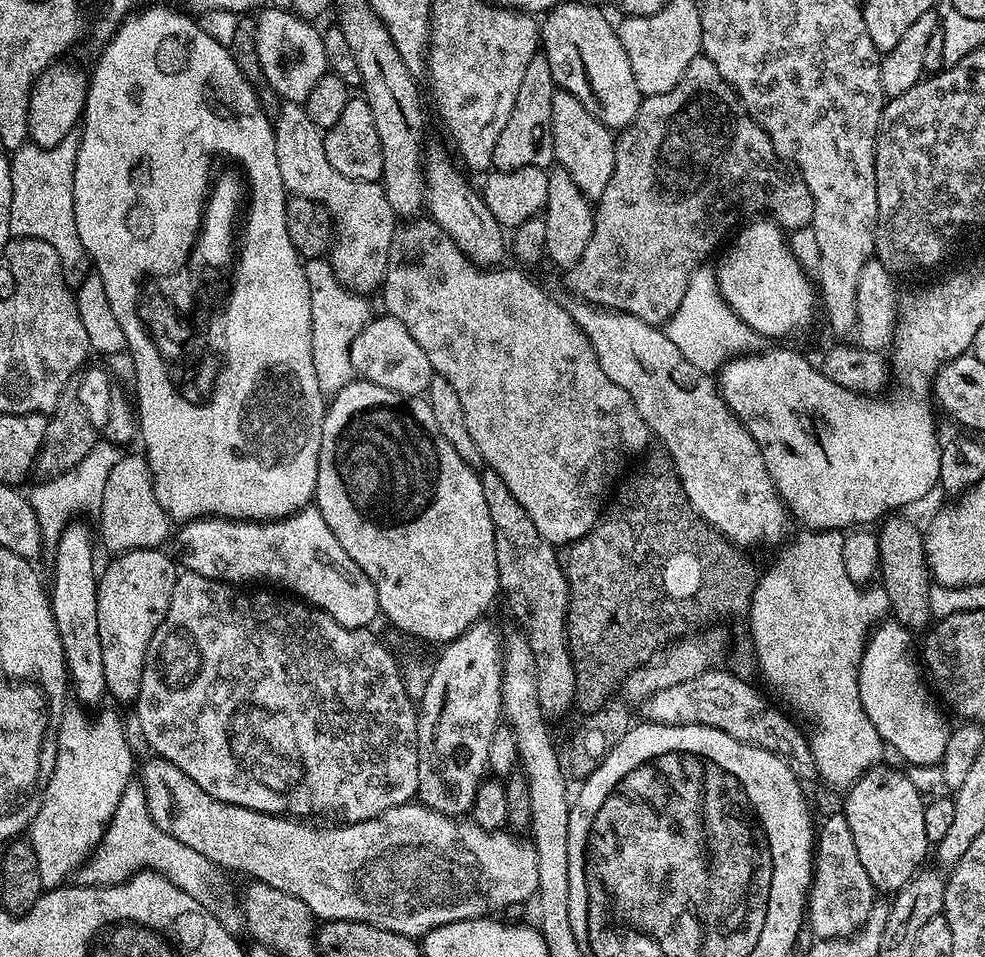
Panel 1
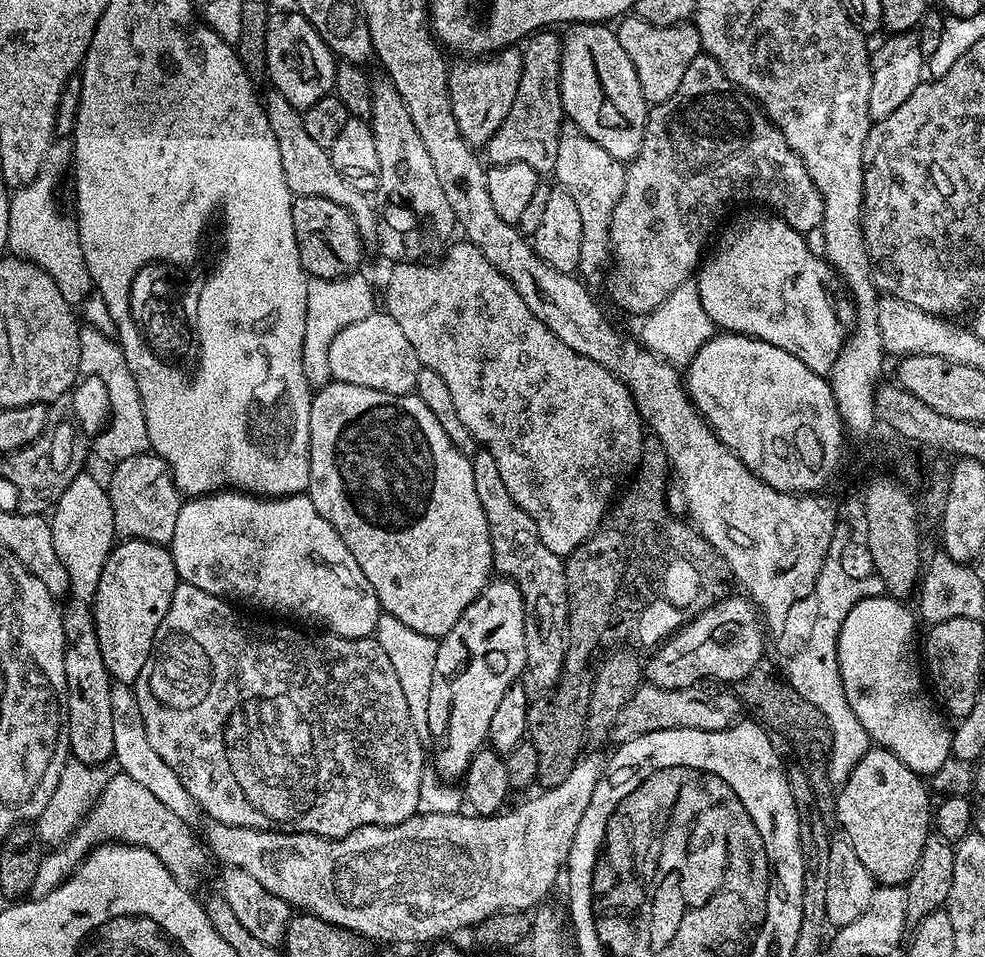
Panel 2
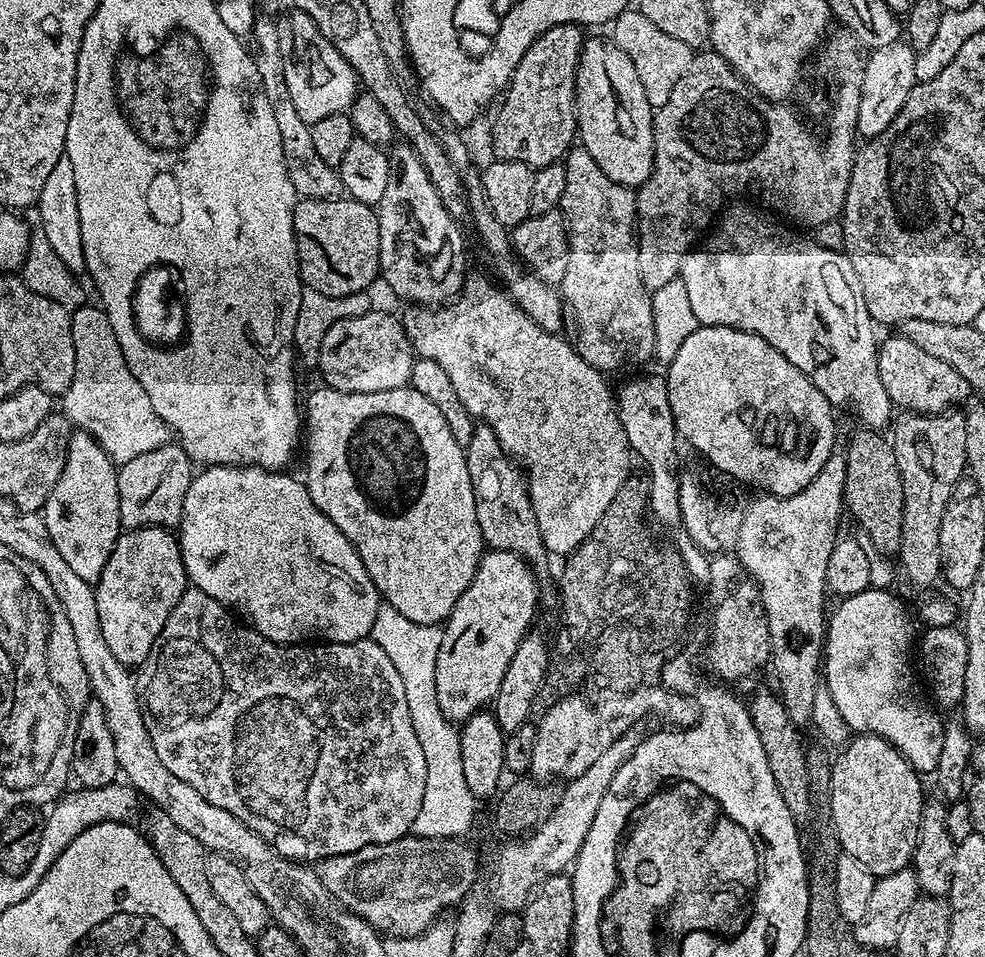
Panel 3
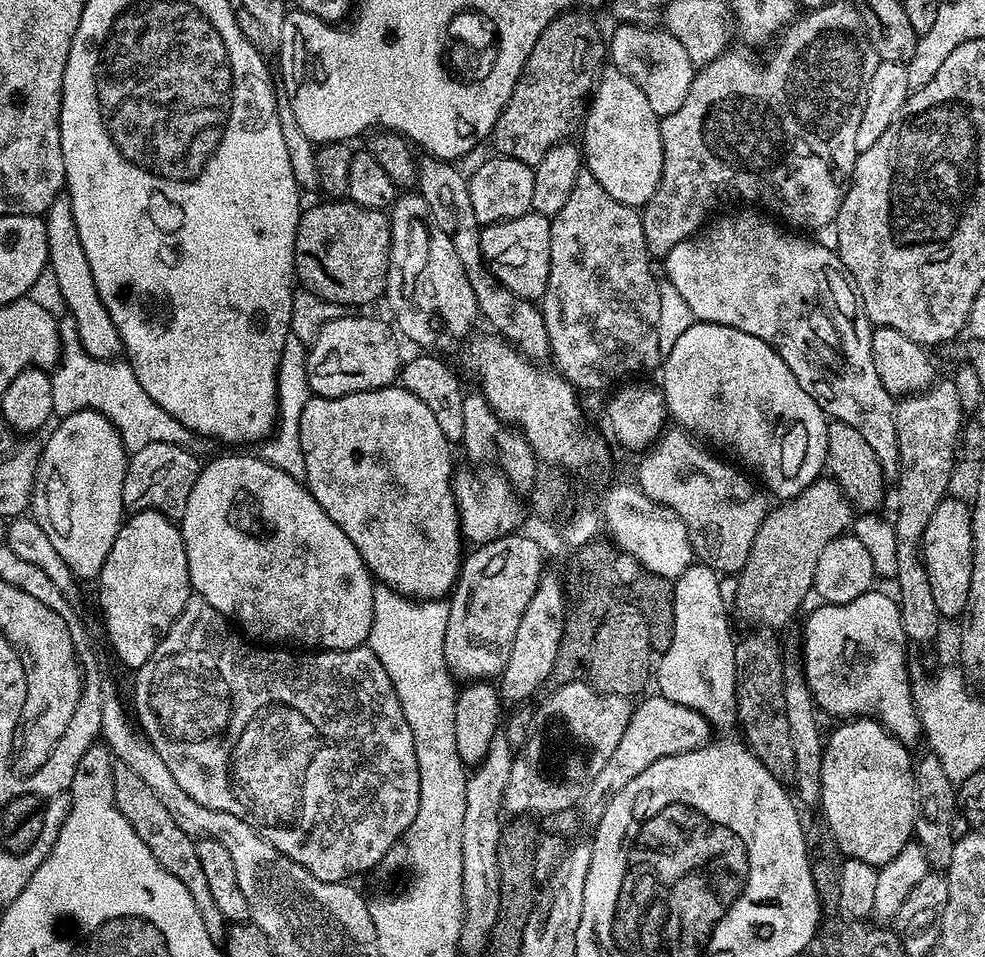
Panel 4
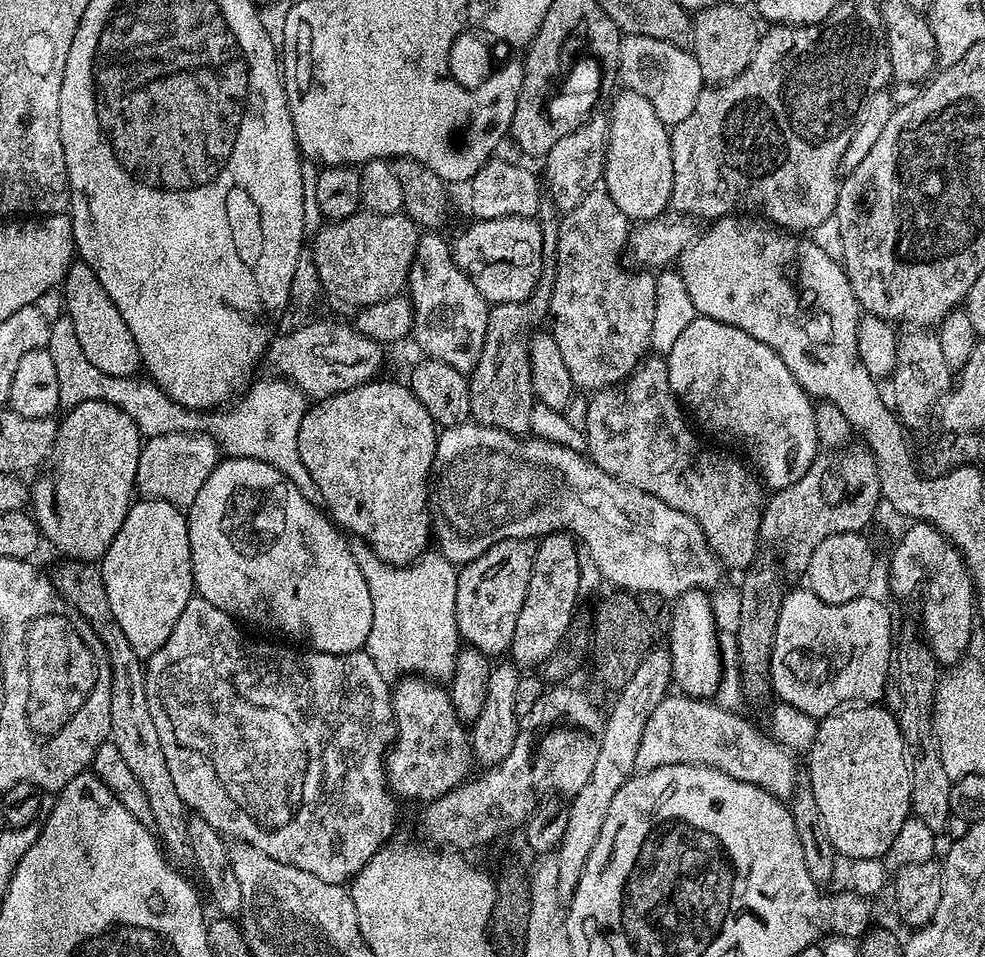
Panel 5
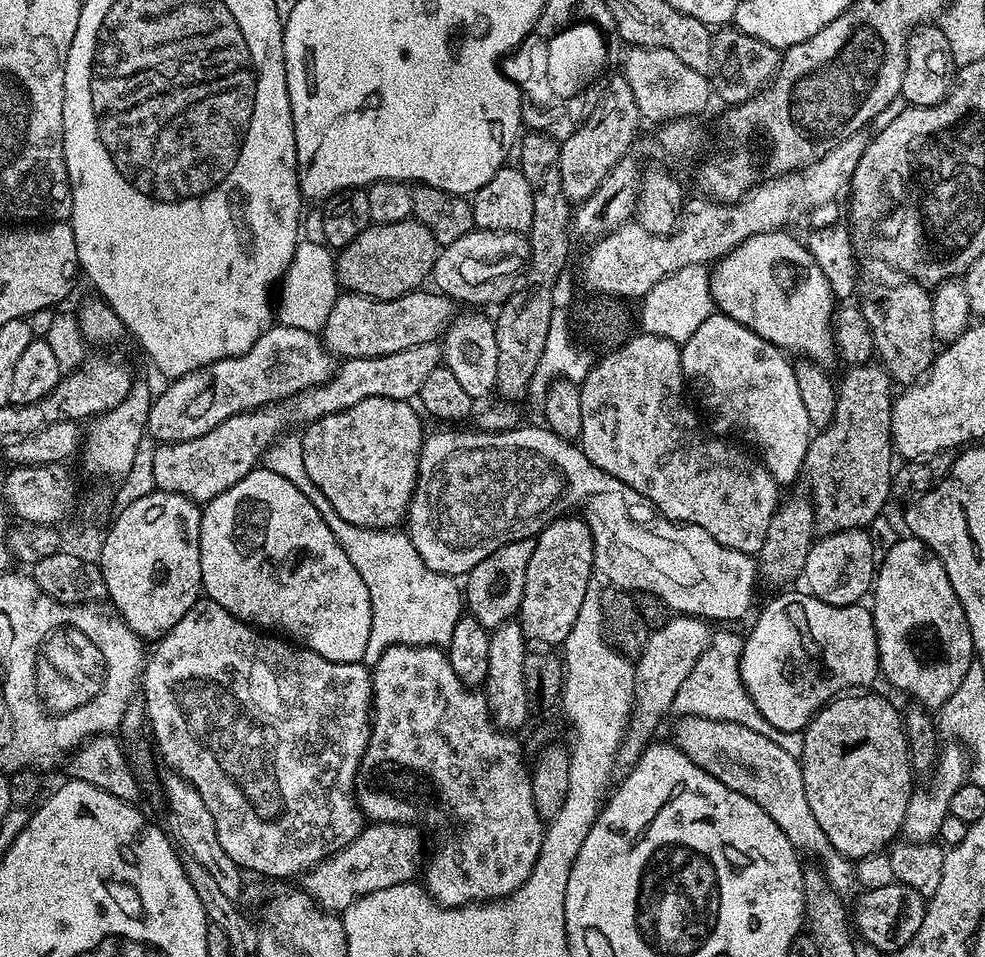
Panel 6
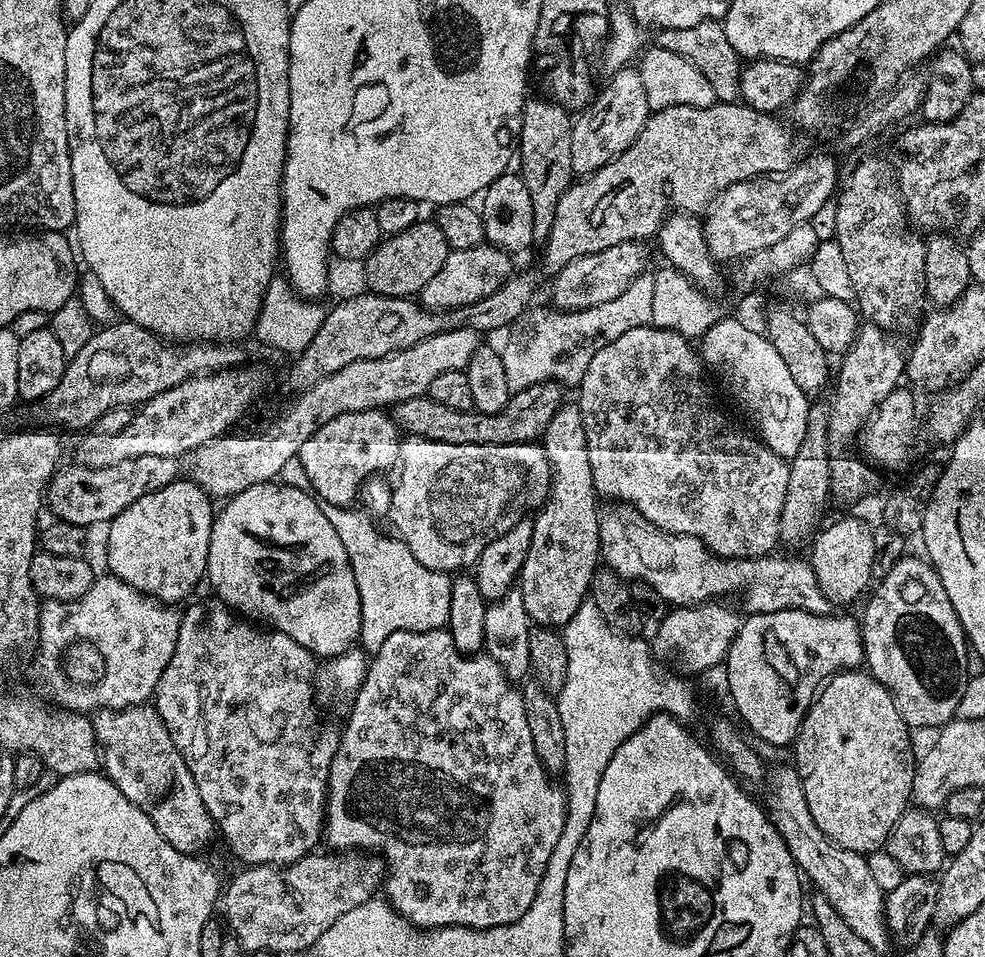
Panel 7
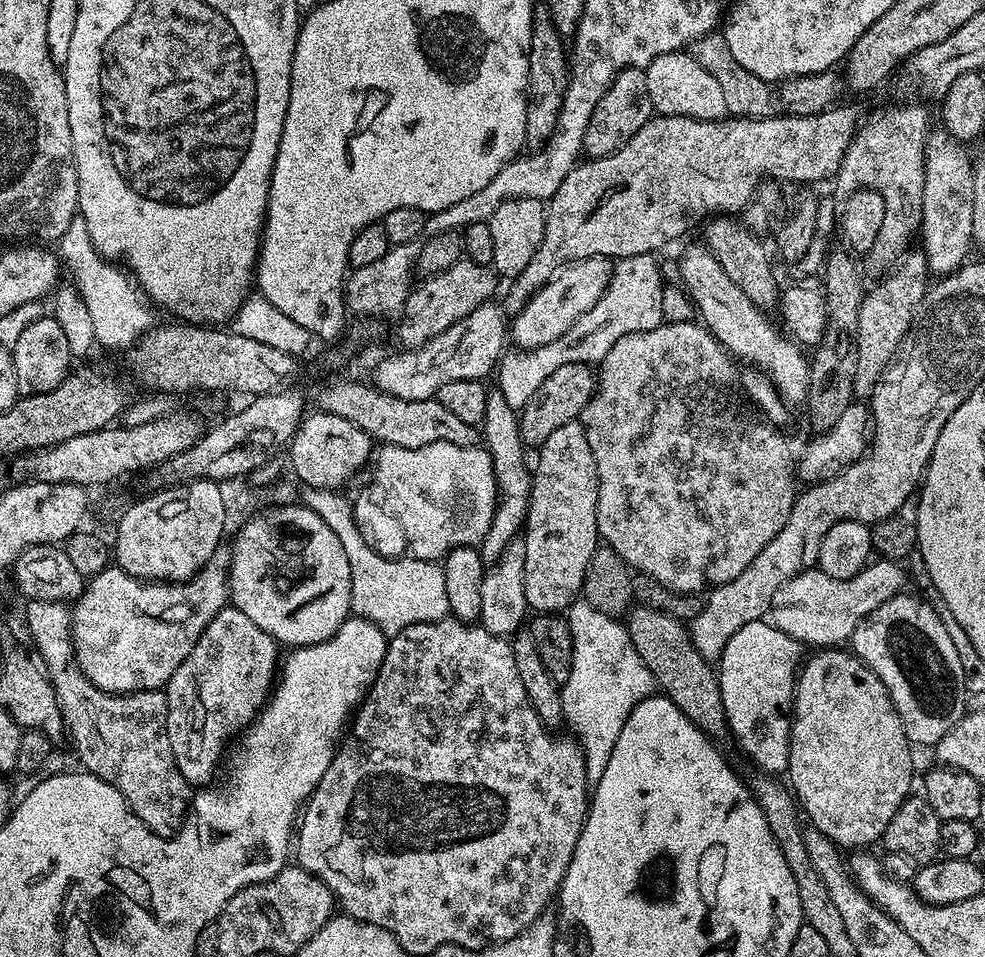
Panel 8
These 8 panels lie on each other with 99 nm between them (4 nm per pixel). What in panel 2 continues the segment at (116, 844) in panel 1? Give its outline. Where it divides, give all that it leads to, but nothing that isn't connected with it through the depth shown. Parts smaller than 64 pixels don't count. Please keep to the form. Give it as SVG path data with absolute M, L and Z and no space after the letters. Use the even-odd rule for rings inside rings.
M117 771L109 775L100 797L92 803L92 808L82 823L63 842L41 855L38 874L30 893L31 899L37 900L50 894L61 882L72 876L75 868L88 857L93 848L109 842L150 850L150 854L154 854L158 862L162 862L162 866L170 870L175 880L196 880L207 870L210 856L205 845L196 841L192 831L193 825L182 822L178 814L166 810L166 806L162 806L162 802L158 802L158 798L154 798L154 794L146 790L146 786L134 782L134 778L126 773Z

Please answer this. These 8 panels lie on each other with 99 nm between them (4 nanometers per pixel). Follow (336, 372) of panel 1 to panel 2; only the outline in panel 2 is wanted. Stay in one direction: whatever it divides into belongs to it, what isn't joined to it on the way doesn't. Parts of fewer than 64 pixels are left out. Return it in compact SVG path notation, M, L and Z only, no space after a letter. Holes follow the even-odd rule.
M360 275L342 278L313 276L306 286L306 338L302 338L302 370L313 389L319 390L332 380L330 342L334 342L338 332L377 311L377 289L375 292L371 282Z

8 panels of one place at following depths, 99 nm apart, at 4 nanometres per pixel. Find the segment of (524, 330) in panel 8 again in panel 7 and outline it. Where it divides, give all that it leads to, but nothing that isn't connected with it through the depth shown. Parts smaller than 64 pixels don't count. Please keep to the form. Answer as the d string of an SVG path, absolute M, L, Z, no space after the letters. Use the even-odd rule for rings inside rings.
M631 240L618 246L606 246L606 250L598 250L582 258L574 258L574 262L556 273L551 281L552 300L556 303L553 305L566 312L582 311L617 298L636 278L646 272L644 263L647 262L648 256L644 253L644 247L643 243Z

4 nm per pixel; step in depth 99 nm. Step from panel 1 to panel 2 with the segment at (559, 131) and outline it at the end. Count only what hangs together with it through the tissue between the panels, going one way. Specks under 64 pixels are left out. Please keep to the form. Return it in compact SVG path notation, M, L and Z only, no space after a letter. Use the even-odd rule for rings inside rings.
M565 122L560 127L554 180L566 190L566 194L570 194L570 198L574 198L578 215L582 218L582 250L578 270L585 279L591 280L598 270L607 269L610 264L610 218L626 186L625 165L614 159L609 151L602 150L594 138L582 134L576 124Z

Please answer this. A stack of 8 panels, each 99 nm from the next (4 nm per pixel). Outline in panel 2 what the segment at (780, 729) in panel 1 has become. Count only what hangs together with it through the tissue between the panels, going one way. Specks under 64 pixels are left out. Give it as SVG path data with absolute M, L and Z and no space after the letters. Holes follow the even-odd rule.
M647 682L641 683L640 689L632 695L630 702L616 720L616 725L610 733L611 739L616 739L615 743L622 745L636 736L645 736L658 730L693 728L703 732L717 732L732 727L742 716L742 705L735 691L715 692L708 687L712 686L659 688Z

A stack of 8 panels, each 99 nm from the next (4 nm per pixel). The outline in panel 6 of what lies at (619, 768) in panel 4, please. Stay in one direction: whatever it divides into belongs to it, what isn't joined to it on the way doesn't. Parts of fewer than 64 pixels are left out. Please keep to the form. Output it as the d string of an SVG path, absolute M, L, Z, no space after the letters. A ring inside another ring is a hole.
M682 716L675 722L674 743L682 750L682 754L686 754L686 758L690 758L690 762L706 770L706 774L718 778L718 782L730 790L758 802L758 806L762 806L762 810L766 810L766 814L778 822L778 830L790 838L797 853L805 857L824 856L824 876L837 895L844 898L847 892L857 891L853 861L830 846L830 838L822 834L822 826L818 826L814 810L810 810L810 802L806 802L806 786L802 782L802 770L797 757L786 754L786 750L782 750L782 746L770 738L734 722L718 722L697 716Z

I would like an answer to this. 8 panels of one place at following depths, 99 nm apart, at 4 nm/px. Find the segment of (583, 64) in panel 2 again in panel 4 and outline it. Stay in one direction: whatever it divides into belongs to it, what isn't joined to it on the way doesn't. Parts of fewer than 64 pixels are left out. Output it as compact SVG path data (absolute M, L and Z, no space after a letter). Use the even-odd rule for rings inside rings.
M605 67L600 80L595 81L591 93L592 105L584 116L584 144L582 156L586 170L598 178L602 190L618 202L640 210L654 198L662 178L664 151L660 133L661 117L650 110L646 94L618 69Z

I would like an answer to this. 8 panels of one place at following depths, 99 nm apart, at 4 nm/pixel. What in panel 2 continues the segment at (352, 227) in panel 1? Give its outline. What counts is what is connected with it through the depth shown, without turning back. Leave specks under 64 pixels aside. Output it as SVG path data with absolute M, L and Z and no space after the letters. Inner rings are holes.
M269 91L267 100L263 101L264 113L268 116L270 130L274 130L274 138L278 142L278 154L282 154L282 174L286 174L286 186L293 197L321 196L330 198L330 202L338 202L354 218L354 226L358 226L360 239L365 242L375 241L382 223L377 205L369 193L358 190L351 182L346 182L338 170L334 170L334 162L328 157L328 149L318 146L310 134L306 134L304 117L301 109L296 108L281 92Z

